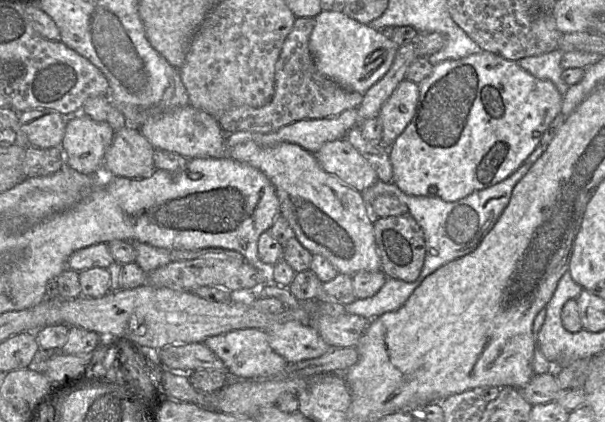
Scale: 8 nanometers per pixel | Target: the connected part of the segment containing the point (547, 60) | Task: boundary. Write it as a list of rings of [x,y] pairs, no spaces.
[[[556,49],[542,55],[525,57],[516,62],[534,77],[551,81],[564,96],[569,88],[562,79],[564,69],[560,65],[564,53]]]

